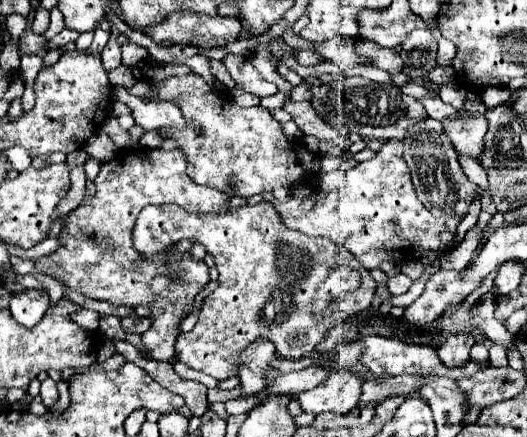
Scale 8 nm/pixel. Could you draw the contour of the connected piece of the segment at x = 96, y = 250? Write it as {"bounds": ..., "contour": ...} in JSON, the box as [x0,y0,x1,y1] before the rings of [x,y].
{"bounds":[37,149,227,361],"contour":[[[121,149],[109,163],[103,163],[95,183],[95,197],[83,201],[71,211],[63,223],[63,245],[37,261],[41,273],[57,273],[67,287],[77,293],[107,301],[111,305],[137,307],[147,305],[151,309],[153,325],[141,335],[141,353],[147,353],[155,361],[171,361],[175,357],[175,339],[179,335],[179,323],[185,311],[191,307],[193,297],[209,283],[209,271],[203,261],[195,261],[189,253],[183,255],[177,267],[181,281],[173,283],[169,277],[167,261],[173,249],[167,249],[153,261],[141,259],[131,243],[131,231],[139,211],[145,205],[175,203],[189,213],[225,213],[227,195],[213,187],[197,185],[185,173],[185,155],[179,149]]]}

